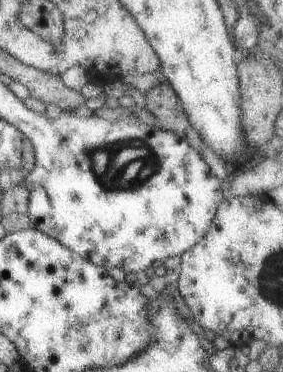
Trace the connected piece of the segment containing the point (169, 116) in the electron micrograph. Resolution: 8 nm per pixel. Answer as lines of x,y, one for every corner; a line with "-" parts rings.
168,81
144,94
146,109
156,117
162,129
170,130
184,138
202,155
204,143
201,135
192,127
187,113

